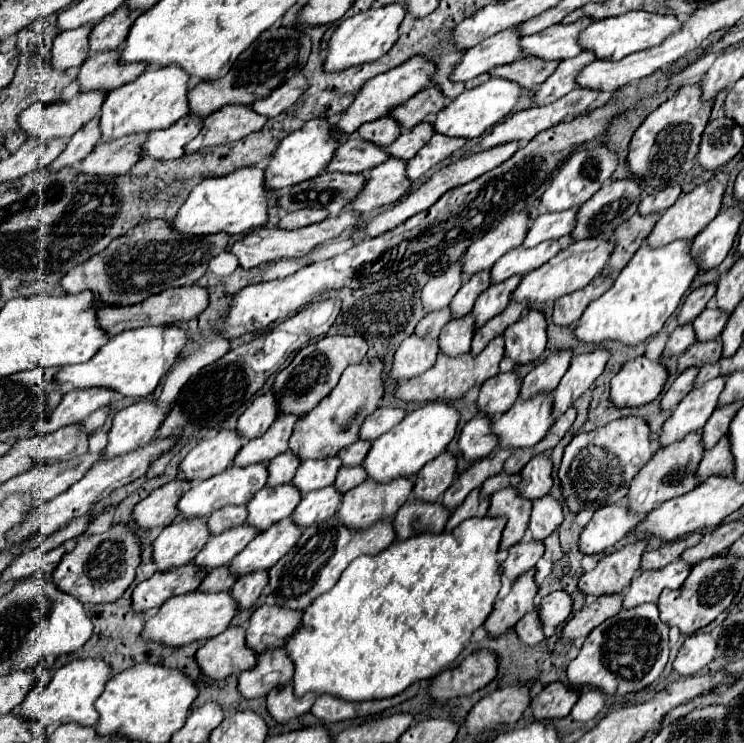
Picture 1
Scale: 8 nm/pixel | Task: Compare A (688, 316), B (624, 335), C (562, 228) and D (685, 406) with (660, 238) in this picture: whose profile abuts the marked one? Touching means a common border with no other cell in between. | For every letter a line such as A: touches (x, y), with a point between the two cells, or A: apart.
A: apart
B: touches (667, 243)
C: apart
D: apart

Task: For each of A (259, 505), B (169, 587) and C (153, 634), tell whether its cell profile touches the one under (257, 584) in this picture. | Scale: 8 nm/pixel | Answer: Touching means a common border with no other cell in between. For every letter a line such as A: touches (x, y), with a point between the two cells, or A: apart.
A: apart
B: apart
C: touches (233, 600)

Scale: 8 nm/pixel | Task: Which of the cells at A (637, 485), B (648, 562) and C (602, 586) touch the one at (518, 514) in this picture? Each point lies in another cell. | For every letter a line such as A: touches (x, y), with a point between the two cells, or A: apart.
A: apart
B: apart
C: apart

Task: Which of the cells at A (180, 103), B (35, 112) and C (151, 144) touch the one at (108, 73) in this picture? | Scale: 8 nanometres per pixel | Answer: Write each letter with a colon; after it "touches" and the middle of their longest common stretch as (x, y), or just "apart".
A: touches (126, 83)
B: touches (94, 90)
C: apart

